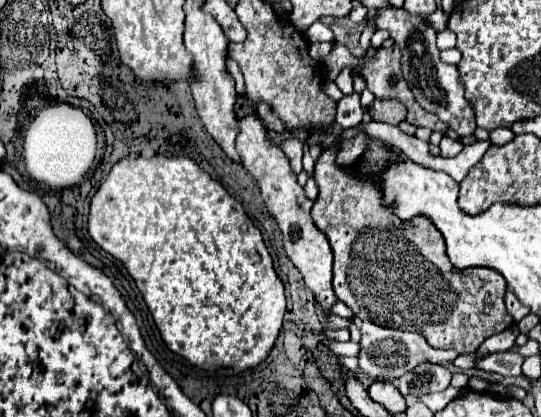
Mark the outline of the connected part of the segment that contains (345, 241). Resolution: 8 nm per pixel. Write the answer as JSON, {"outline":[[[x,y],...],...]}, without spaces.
{"outline":[[[334,146],[322,150],[314,168],[314,180],[320,192],[312,206],[312,218],[318,230],[328,238],[334,252],[334,292],[336,298],[352,308],[360,320],[370,320],[386,328],[418,332],[432,348],[452,348],[460,354],[476,352],[486,338],[514,326],[514,320],[504,306],[506,280],[498,272],[486,268],[464,270],[458,276],[458,270],[454,270],[446,258],[442,234],[438,234],[426,218],[414,218],[414,222],[398,226],[394,214],[386,214],[386,210],[378,206],[378,194],[374,194],[370,186],[354,182],[350,174],[342,174],[342,170],[334,166]]]}

